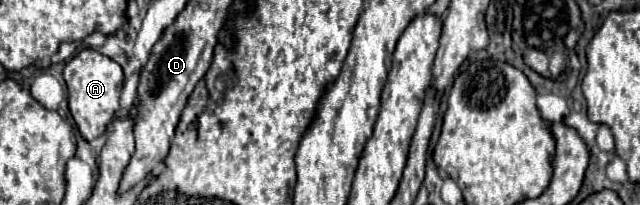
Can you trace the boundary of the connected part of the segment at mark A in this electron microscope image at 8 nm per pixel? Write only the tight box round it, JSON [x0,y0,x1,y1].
[63,49,123,141]

